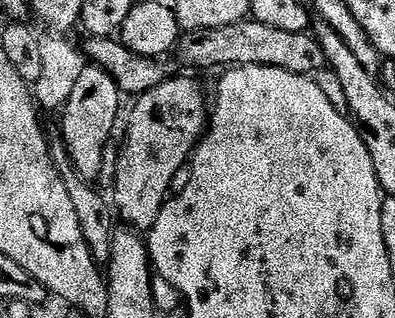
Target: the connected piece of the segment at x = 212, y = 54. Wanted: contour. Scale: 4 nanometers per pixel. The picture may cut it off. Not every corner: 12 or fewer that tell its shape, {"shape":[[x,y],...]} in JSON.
{"shape":[[264,21],[184,33],[189,68],[326,67],[310,33]]}

